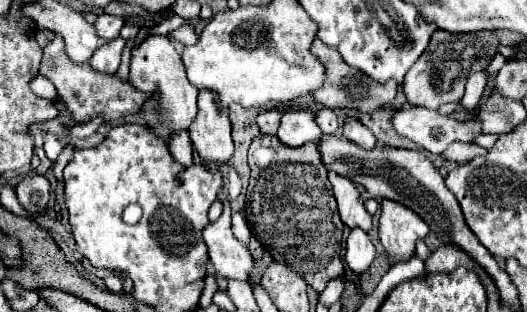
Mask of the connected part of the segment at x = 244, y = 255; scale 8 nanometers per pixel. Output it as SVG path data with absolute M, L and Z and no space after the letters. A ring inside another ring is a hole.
M224 183L218 199L223 203L223 213L215 223L209 223L203 231L203 239L209 247L209 259L217 275L225 279L249 281L255 273L255 261L249 247L243 245L231 231L231 208L224 191Z

